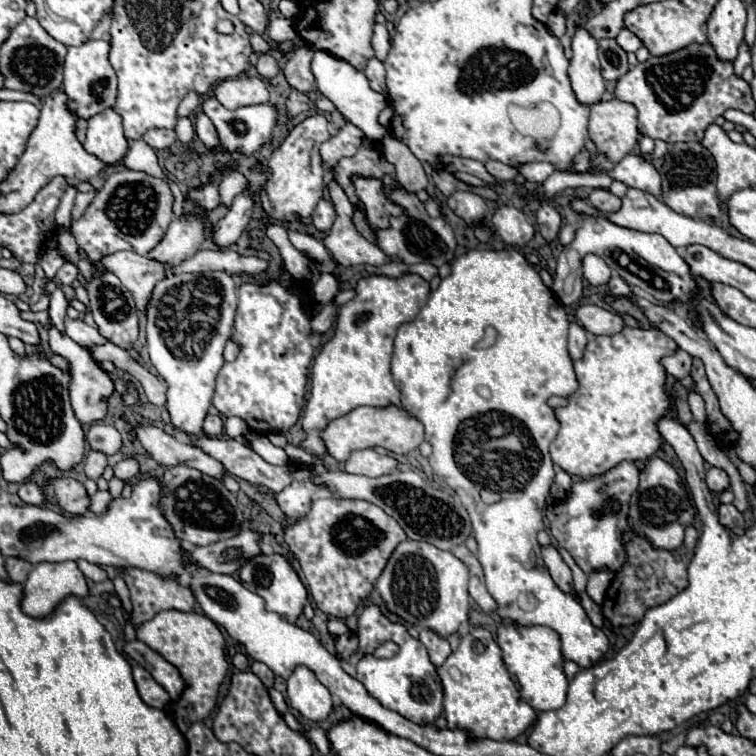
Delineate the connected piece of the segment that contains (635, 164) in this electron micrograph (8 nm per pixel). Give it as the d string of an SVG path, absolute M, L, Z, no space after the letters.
M625 155L611 171L609 175L613 179L623 181L629 187L637 187L637 189L645 189L653 195L661 193L661 177L657 173L657 169L647 163L645 159L637 157L637 155Z

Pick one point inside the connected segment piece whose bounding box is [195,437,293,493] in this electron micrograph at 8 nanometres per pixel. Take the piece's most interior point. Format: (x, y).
(240, 461)

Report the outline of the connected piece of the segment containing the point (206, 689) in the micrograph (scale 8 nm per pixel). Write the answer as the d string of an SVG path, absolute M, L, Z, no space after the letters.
M161 611L151 621L137 629L137 639L147 643L153 651L157 651L171 665L175 665L181 673L185 689L177 701L169 701L165 705L165 713L173 719L177 729L185 733L191 723L205 721L217 705L219 685L227 675L227 661L223 651L225 639L219 627L209 617L199 613Z

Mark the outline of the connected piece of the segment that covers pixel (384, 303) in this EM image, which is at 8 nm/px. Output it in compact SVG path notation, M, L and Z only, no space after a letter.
M373 275L359 279L355 297L337 313L333 337L321 347L311 367L311 395L303 413L303 429L323 429L329 421L361 407L401 405L401 393L393 383L391 355L399 325L413 321L429 299L429 283L419 275L391 279Z

